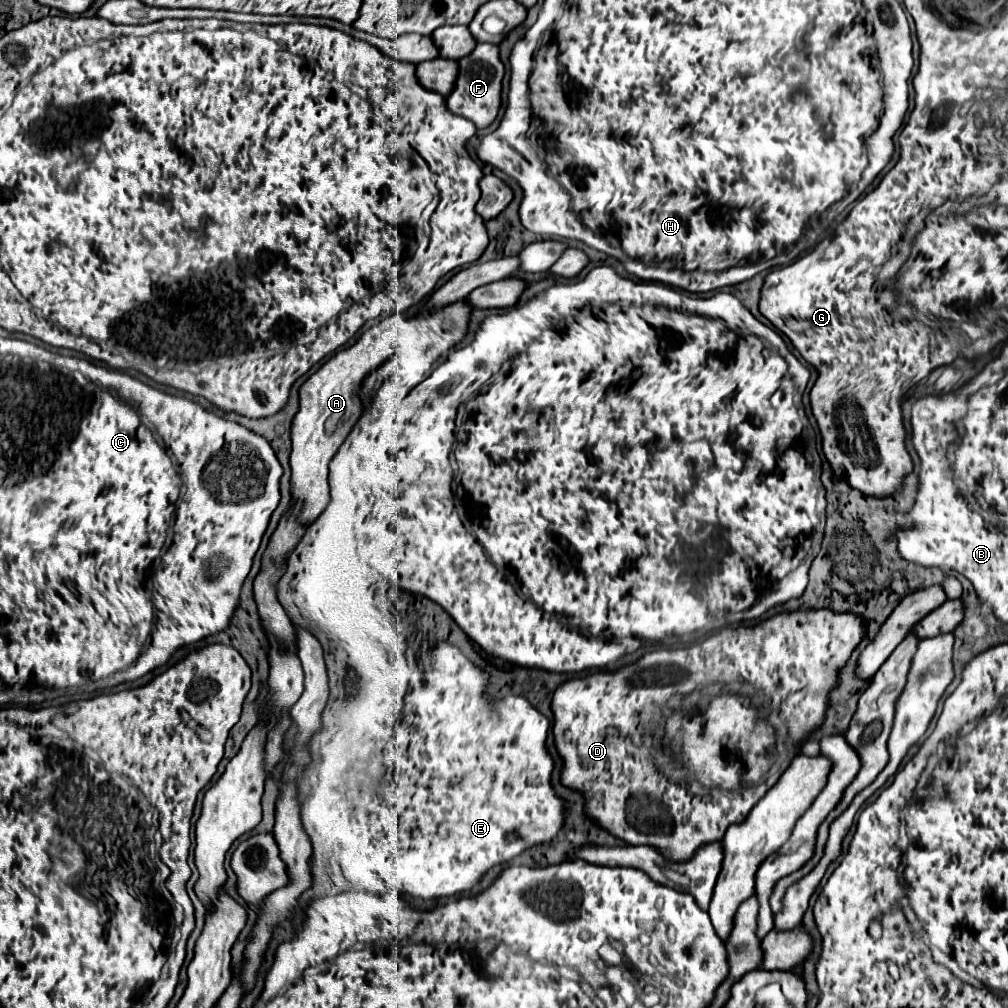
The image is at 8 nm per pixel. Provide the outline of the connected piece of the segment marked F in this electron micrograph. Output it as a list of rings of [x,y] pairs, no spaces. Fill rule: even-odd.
[[[478,44],[474,48],[474,52],[464,56],[462,60],[458,60],[458,64],[460,64],[460,76],[456,80],[456,88],[446,98],[448,108],[454,114],[472,120],[478,130],[484,130],[484,128],[488,128],[496,120],[500,104],[502,104],[500,94],[502,94],[504,64],[500,62],[498,46],[494,46],[494,44]]]

